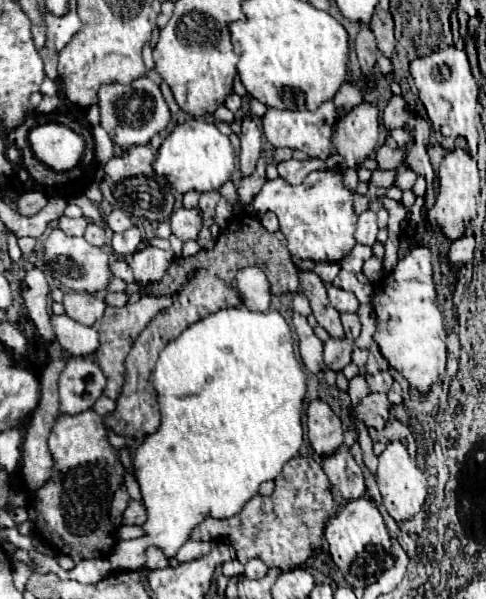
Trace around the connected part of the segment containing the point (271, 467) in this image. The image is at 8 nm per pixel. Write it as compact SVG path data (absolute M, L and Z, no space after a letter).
M238 306L198 320L160 352L152 382L158 392L158 404L164 404L164 420L134 452L134 476L140 484L148 518L142 524L144 534L140 538L120 540L114 546L108 558L114 570L144 568L148 546L156 546L166 558L172 558L204 518L224 520L240 514L244 504L258 494L260 484L274 480L302 446L300 410L306 394L306 376L294 356L290 328L276 310L250 312L246 306Z

